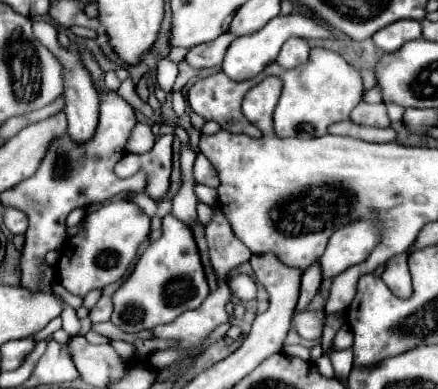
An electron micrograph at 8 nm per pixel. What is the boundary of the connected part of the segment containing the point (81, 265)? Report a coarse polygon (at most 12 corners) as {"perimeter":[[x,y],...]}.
{"perimeter":[[133,201],[85,217],[57,281],[85,297],[119,281],[149,235]]}

